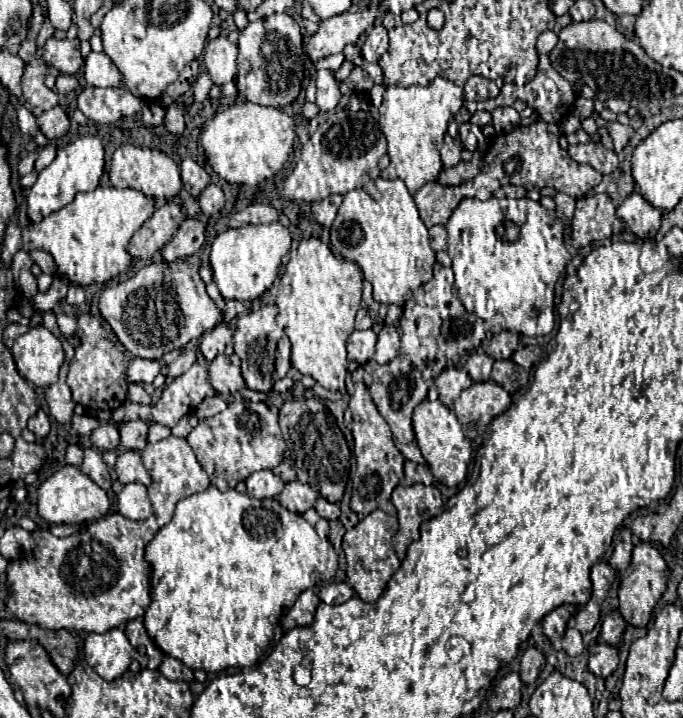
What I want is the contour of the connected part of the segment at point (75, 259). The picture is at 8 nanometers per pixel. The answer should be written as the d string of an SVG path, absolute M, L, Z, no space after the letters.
M98 186L96 190L76 194L68 206L46 216L40 224L23 228L22 249L50 252L58 266L58 274L72 284L102 284L130 266L132 258L128 256L126 246L154 210L154 200L140 190Z

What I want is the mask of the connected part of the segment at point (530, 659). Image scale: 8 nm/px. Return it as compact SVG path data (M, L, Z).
M530 646L520 658L520 678L522 678L522 682L524 684L536 682L544 664L546 664L544 654L536 646Z

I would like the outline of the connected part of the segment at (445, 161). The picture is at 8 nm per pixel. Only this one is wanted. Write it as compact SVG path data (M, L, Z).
M446 136L446 140L444 140L444 148L440 150L440 156L442 156L442 166L444 168L452 168L452 166L456 166L458 162L460 162L460 146L450 138L450 136Z

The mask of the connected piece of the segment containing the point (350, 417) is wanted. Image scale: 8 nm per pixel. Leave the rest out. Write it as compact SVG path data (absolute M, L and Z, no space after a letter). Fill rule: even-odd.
M358 382L354 390L356 392L350 398L348 408L344 414L345 425L350 428L350 432L354 436L354 456L356 456L356 462L358 462L358 470L356 470L356 478L354 478L354 486L352 486L350 508L356 514L366 516L372 510L384 508L388 504L392 490L404 478L404 456L396 448L396 444L392 440L390 426L378 414L376 406L370 398L368 388L362 382Z

